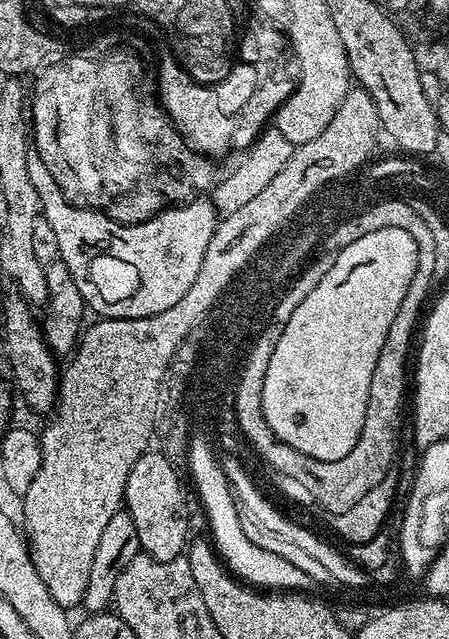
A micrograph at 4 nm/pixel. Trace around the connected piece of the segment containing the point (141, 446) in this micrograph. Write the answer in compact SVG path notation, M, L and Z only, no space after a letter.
M351 89L344 97L340 109L336 109L336 117L332 117L328 129L324 129L320 137L306 143L314 151L316 159L316 163L306 165L306 181L276 179L270 187L263 189L262 195L258 193L258 199L254 203L247 204L230 222L219 218L218 228L212 233L212 241L208 241L208 250L204 252L200 273L196 273L196 281L192 281L192 289L188 289L188 293L184 293L184 297L180 297L180 301L176 301L172 309L164 309L164 313L156 313L152 317L135 319L102 317L99 318L99 323L94 323L91 327L89 324L83 330L76 350L69 356L70 364L61 372L56 406L49 416L50 424L40 431L40 473L36 473L36 481L28 485L26 494L22 496L21 526L28 540L34 571L40 573L40 581L44 581L48 593L52 593L61 607L73 609L81 604L84 589L88 589L88 573L92 573L92 560L96 558L100 537L104 537L108 521L112 521L116 512L123 510L128 473L132 473L132 465L136 465L138 458L151 446L150 434L158 419L158 402L162 399L162 389L164 393L164 384L174 362L174 354L196 325L213 311L223 284L250 255L256 240L255 234L264 227L261 224L262 218L265 215L268 217L264 229L274 231L274 227L283 224L289 216L291 204L288 199L288 183L318 183L325 188L332 184L330 182L333 179L342 179L349 171L357 172L367 156L366 149L371 148L371 142L379 138L380 124L372 97L367 91Z

